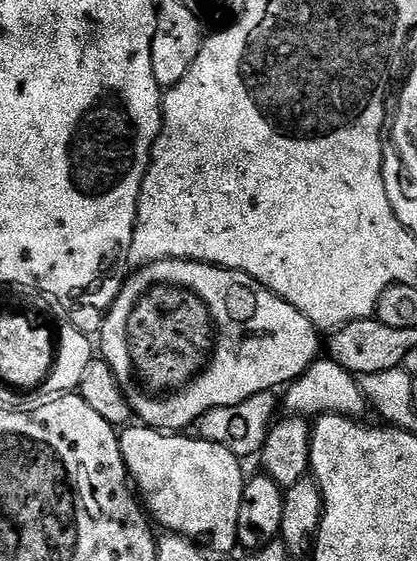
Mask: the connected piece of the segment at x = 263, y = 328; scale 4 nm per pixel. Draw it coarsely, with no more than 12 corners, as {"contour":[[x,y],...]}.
{"contour":[[143,264],[100,356],[143,425],[299,380],[320,333],[248,274]]}

